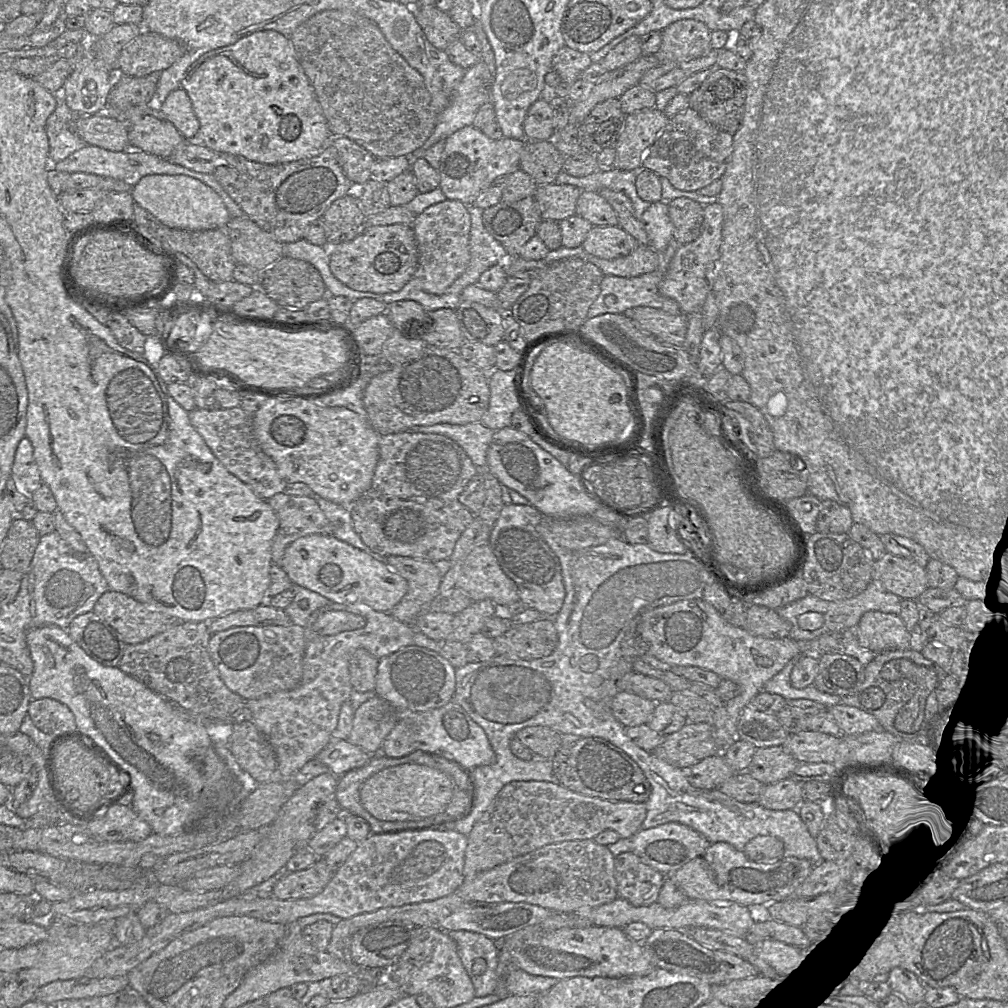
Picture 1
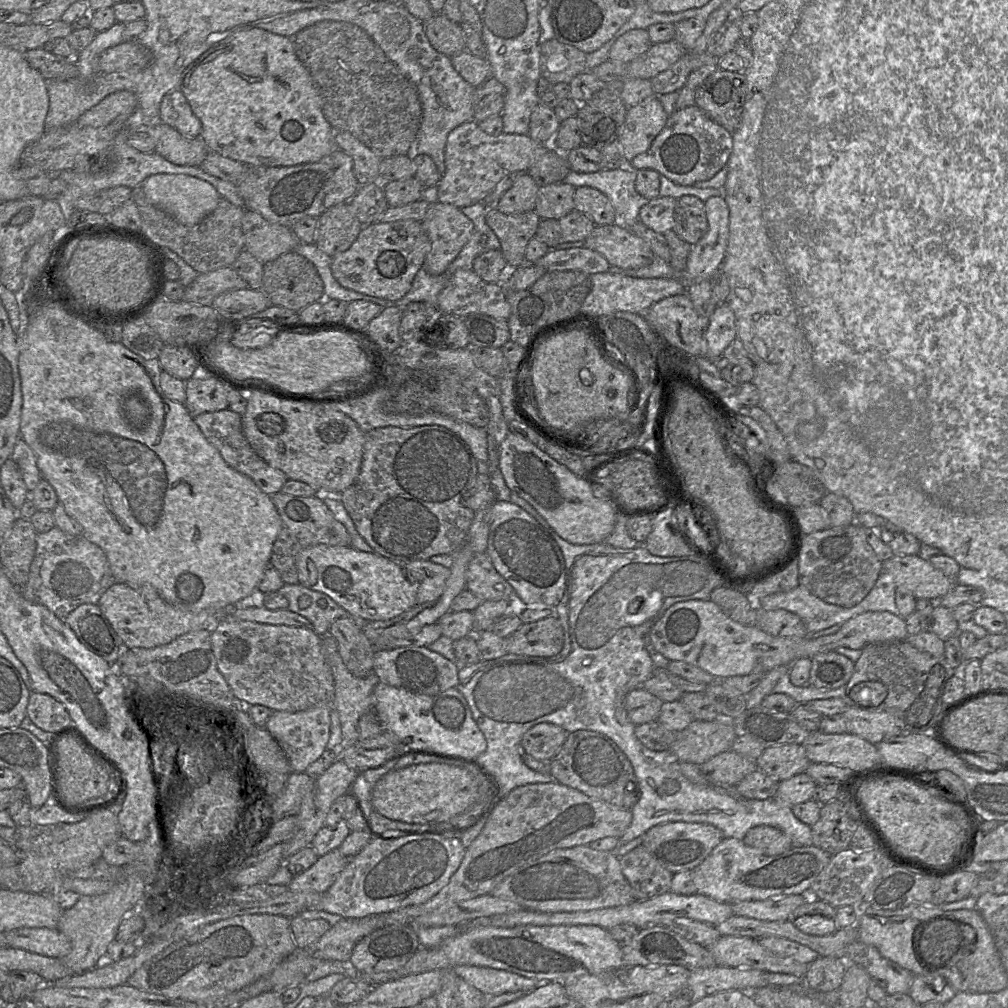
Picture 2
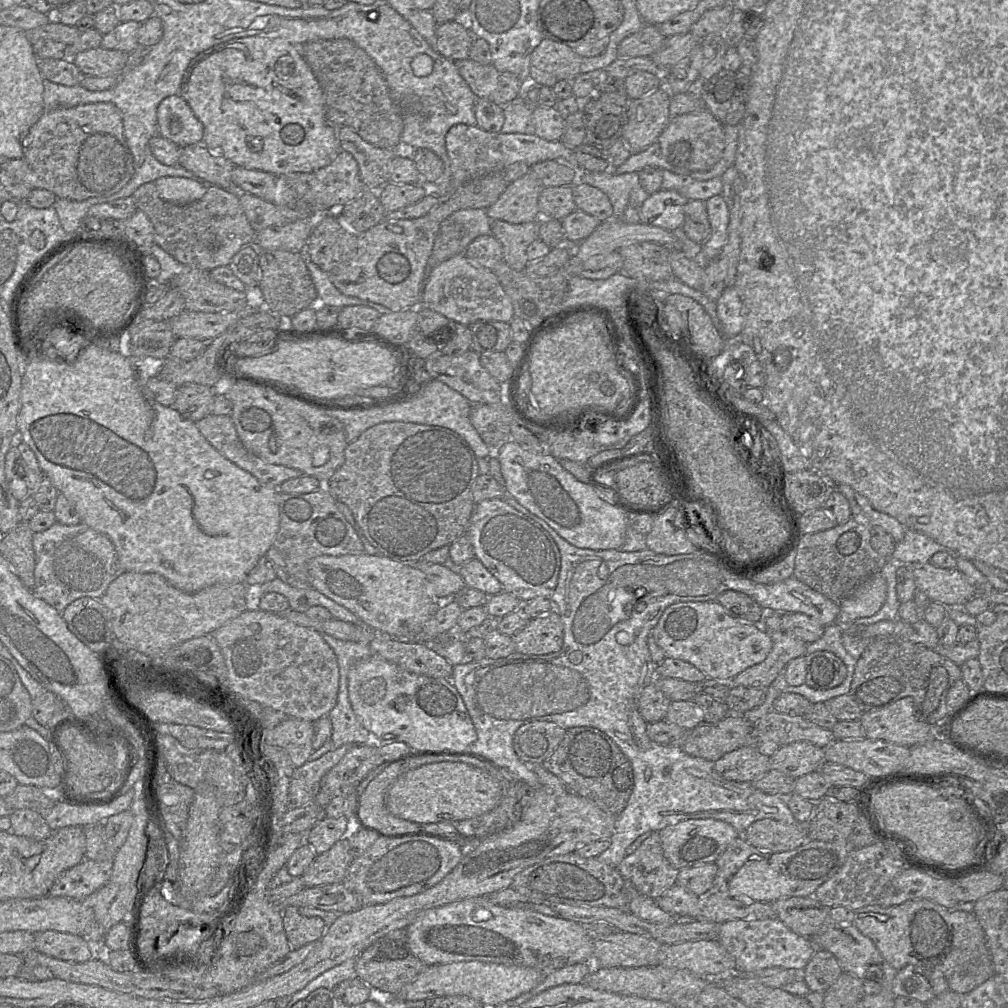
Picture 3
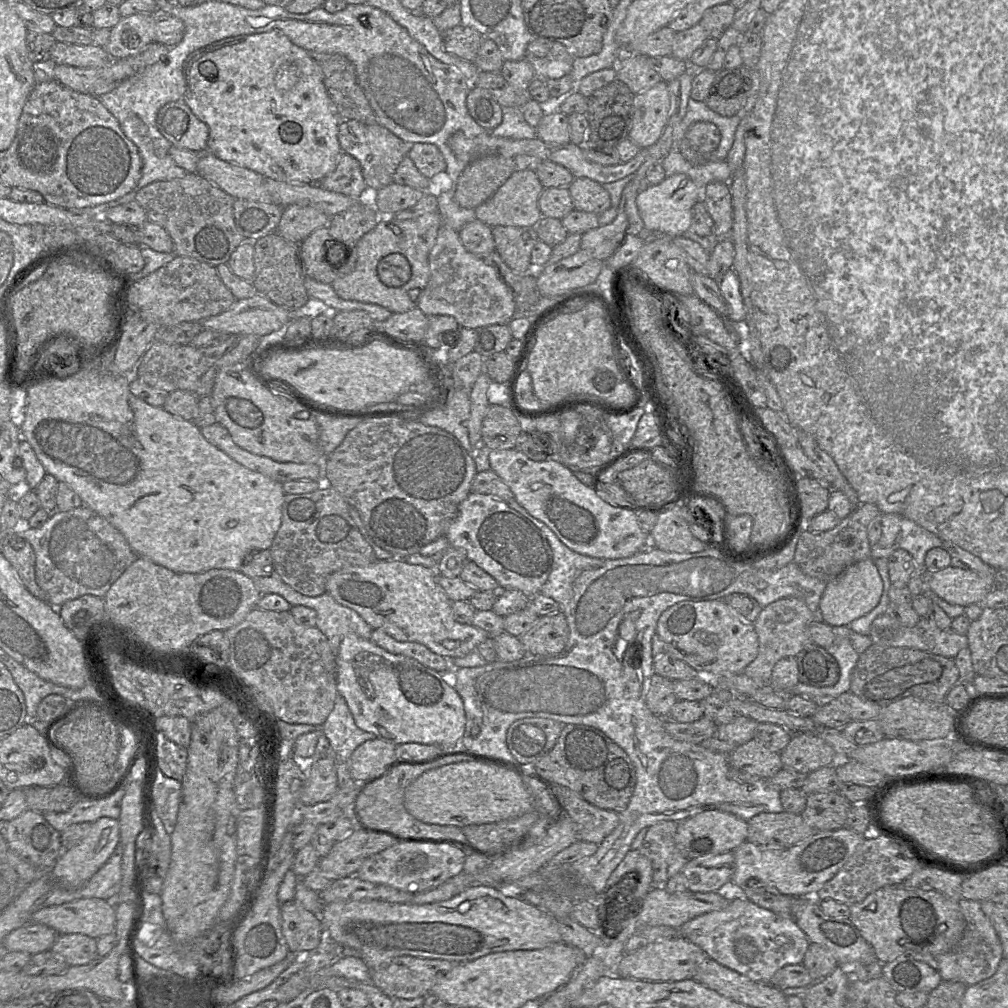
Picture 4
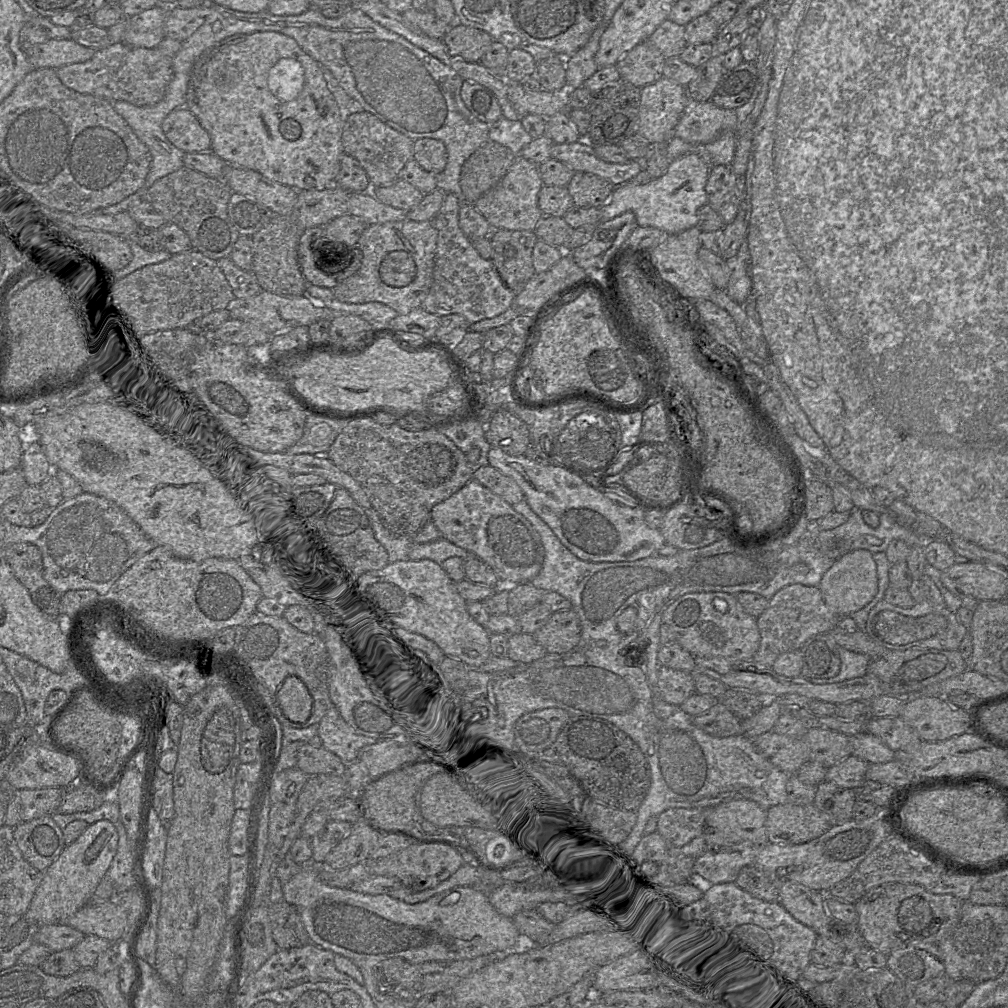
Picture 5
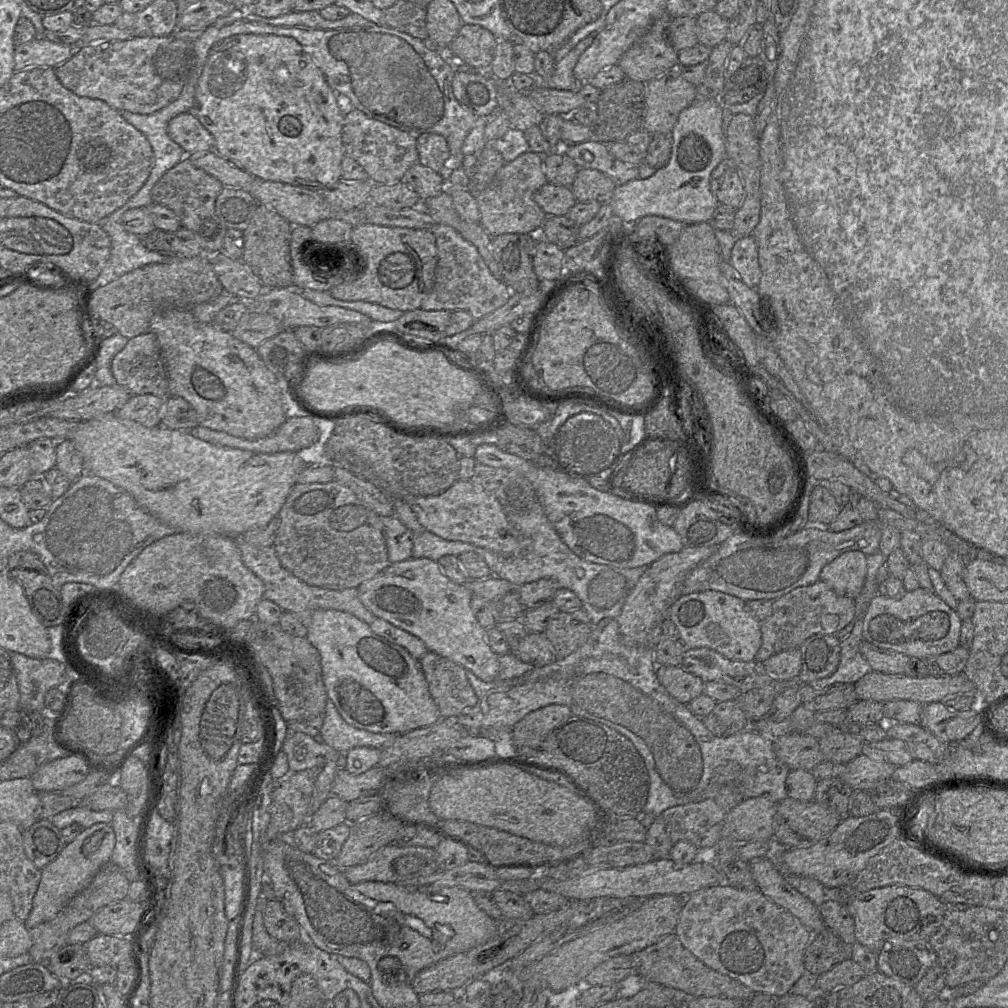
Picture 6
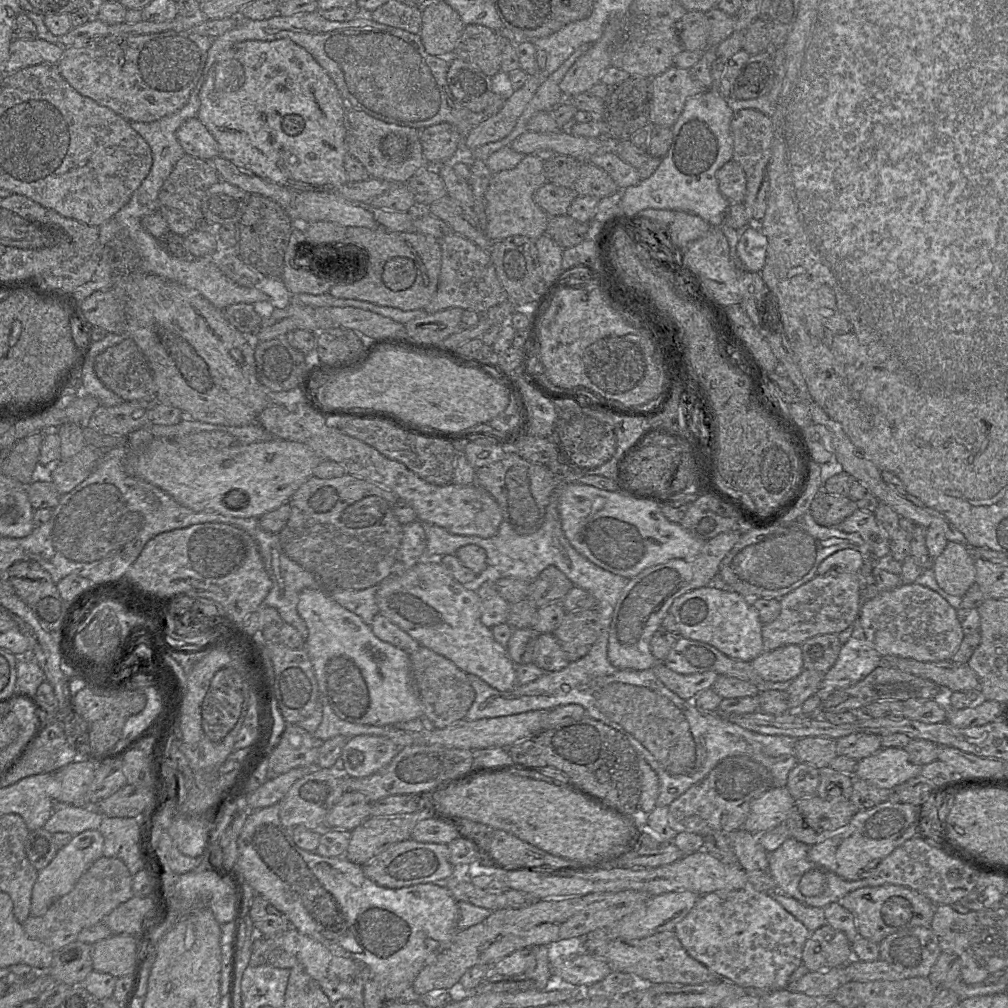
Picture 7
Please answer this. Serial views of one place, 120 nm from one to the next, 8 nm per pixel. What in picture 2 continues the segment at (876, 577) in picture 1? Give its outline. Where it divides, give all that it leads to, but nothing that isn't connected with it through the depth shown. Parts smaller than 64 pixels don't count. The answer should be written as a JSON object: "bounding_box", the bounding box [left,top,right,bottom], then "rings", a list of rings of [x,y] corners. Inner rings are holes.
{"bounding_box":[882,555,958,600],"rings":[[[894,555],[883,561],[882,571],[890,573],[896,587],[909,590],[916,599],[939,600],[958,584],[918,555]]]}

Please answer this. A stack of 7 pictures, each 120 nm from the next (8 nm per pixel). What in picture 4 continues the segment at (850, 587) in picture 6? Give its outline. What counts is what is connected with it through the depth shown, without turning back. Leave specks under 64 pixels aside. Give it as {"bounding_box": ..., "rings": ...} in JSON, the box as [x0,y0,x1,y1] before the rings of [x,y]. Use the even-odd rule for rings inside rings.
{"bounding_box":[818,558,883,627],"rings":[[[873,558],[859,561],[826,584],[819,603],[818,618],[832,627],[848,626],[852,621],[871,612],[878,605],[882,592],[883,581]]]}

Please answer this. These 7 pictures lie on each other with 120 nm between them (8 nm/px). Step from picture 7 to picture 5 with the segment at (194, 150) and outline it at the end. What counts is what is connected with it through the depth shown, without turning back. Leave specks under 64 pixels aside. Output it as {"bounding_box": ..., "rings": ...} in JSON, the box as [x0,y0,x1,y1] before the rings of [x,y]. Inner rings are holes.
{"bounding_box":[162,107,211,153],"rings":[[[186,107],[171,111],[162,122],[167,139],[184,153],[211,150],[211,138],[196,116]]]}

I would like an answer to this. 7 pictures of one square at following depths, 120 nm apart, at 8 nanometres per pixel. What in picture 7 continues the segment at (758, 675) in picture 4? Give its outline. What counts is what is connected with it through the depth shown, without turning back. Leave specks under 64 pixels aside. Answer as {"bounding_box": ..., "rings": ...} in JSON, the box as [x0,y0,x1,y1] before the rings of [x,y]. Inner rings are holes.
{"bounding_box":[762,570,860,652],"rings":[[[830,570],[788,593],[780,600],[781,611],[771,623],[762,626],[763,652],[785,645],[802,645],[817,635],[839,634],[858,619],[860,612],[860,571]]]}

